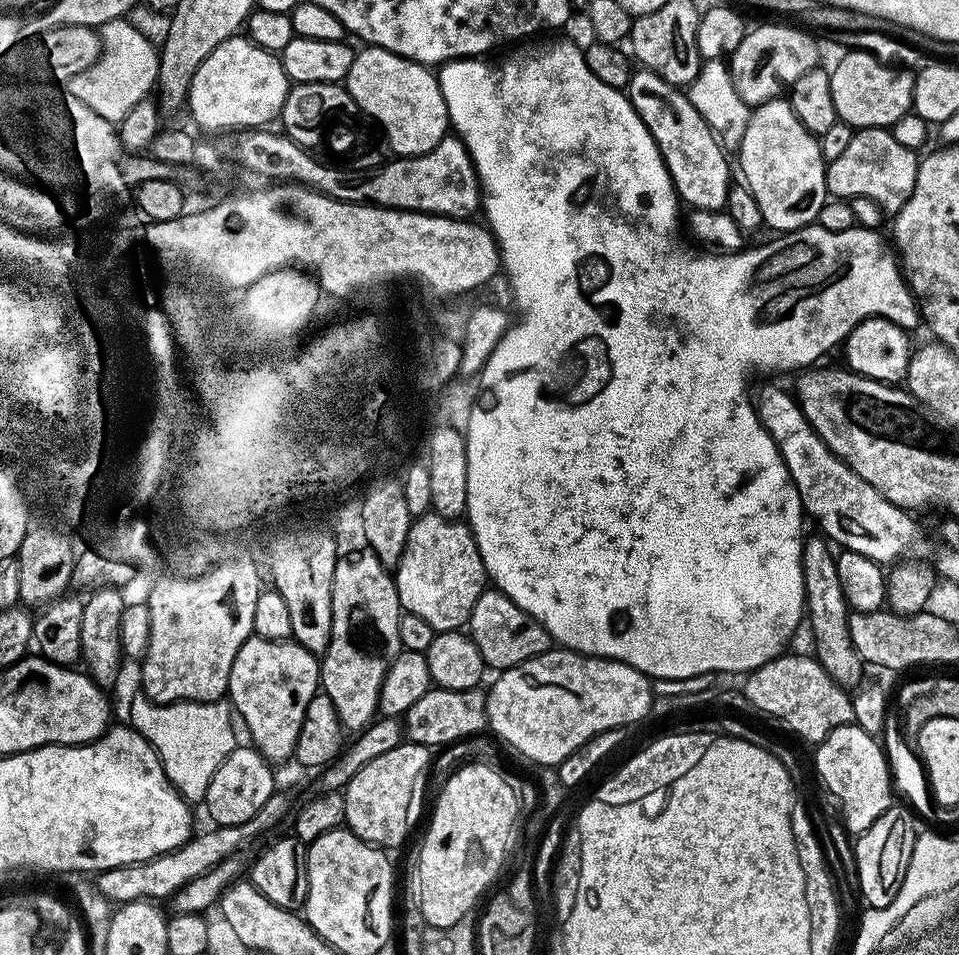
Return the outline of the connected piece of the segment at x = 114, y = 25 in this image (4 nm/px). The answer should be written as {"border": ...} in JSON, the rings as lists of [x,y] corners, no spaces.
{"border":[[[127,17],[112,19],[98,31],[103,48],[100,60],[82,75],[65,81],[64,88],[100,117],[118,124],[155,89],[160,74],[159,49]]]}

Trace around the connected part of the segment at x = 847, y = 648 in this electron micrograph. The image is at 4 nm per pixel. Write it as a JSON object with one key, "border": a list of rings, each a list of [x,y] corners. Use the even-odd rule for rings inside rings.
{"border":[[[809,535],[805,539],[802,554],[806,624],[812,627],[812,644],[816,647],[814,655],[826,670],[826,674],[830,674],[830,678],[834,678],[845,690],[856,690],[865,679],[863,676],[866,665],[858,650],[854,650],[854,642],[850,642],[850,609],[842,594],[842,582],[838,582],[837,553],[823,535],[815,535]]]}

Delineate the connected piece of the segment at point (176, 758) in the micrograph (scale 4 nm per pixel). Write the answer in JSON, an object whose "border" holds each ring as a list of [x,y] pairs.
{"border":[[[137,694],[128,708],[131,727],[136,729],[158,754],[170,782],[189,802],[203,801],[210,778],[222,766],[232,749],[237,747],[232,729],[234,712],[227,703],[203,704],[197,700],[182,700],[178,704],[156,704],[143,694]]]}

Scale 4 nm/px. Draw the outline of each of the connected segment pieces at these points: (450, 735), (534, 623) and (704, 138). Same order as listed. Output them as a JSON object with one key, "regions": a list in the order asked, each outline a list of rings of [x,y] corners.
{"regions":[[[[435,686],[429,688],[403,717],[407,739],[414,744],[427,744],[429,749],[436,750],[483,733],[488,722],[488,698],[480,691],[479,687],[470,690],[446,690]]],[[[485,590],[480,595],[466,628],[489,669],[519,668],[522,662],[541,656],[554,644],[547,630],[530,613],[523,612],[505,592],[499,590]]],[[[647,70],[633,71],[626,95],[646,130],[650,130],[681,201],[692,210],[721,211],[728,203],[728,192],[734,184],[728,169],[729,153],[706,118],[698,114],[688,95],[677,85]]]]}

